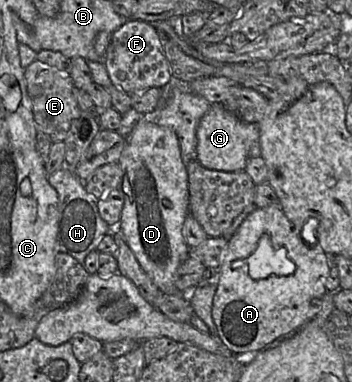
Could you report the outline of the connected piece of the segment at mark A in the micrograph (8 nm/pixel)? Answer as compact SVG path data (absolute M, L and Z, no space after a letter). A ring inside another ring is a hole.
M280 204L256 208L229 240L220 265L220 280L213 299L212 317L222 345L232 354L259 352L275 340L282 340L298 331L321 309L323 297L327 293L325 281L331 264L331 256L323 251L320 244L310 248L303 242ZM263 234L270 236L274 248L286 248L288 257L296 265L293 274L270 275L259 280L249 276L245 259L256 250ZM234 260L241 260L244 264L233 269Z

